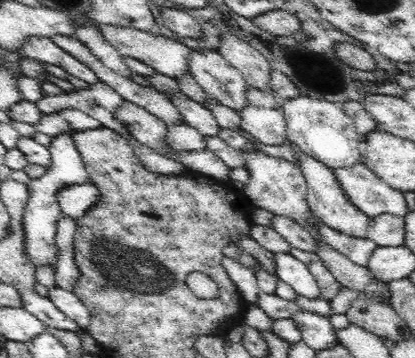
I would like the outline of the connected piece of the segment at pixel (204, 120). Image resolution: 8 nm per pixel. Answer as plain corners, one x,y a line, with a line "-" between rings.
179,89
172,92
159,92
163,93
173,108
177,109
179,116
193,128
196,128
203,136
217,136
219,132
219,125
215,121
213,113
207,107
191,100
185,96

